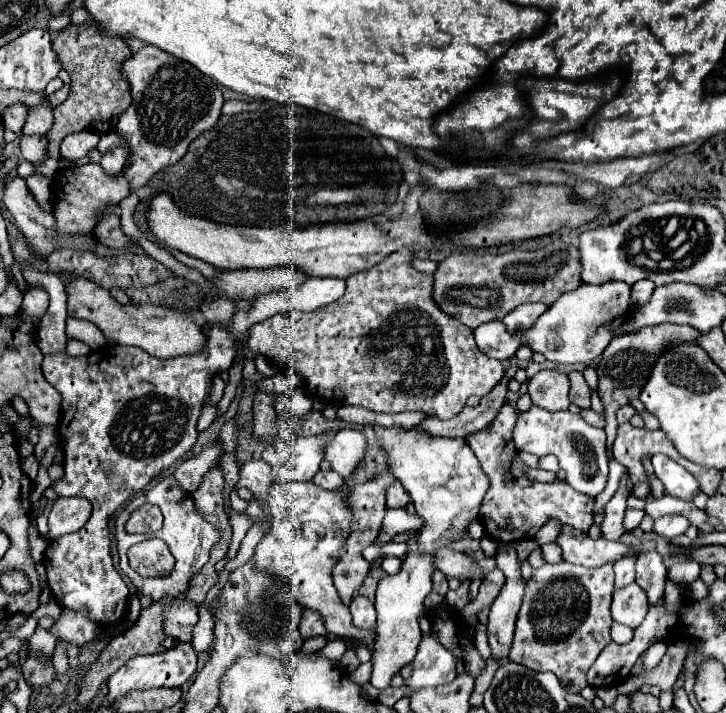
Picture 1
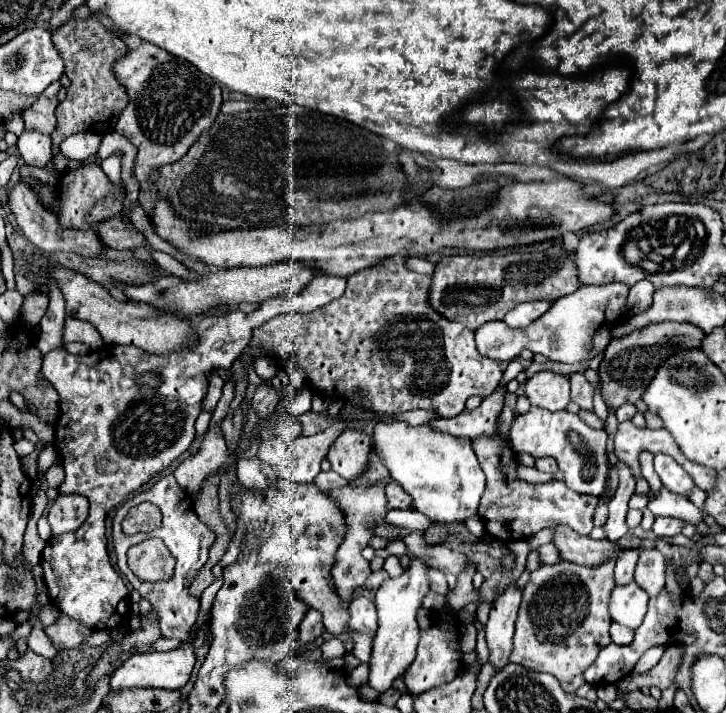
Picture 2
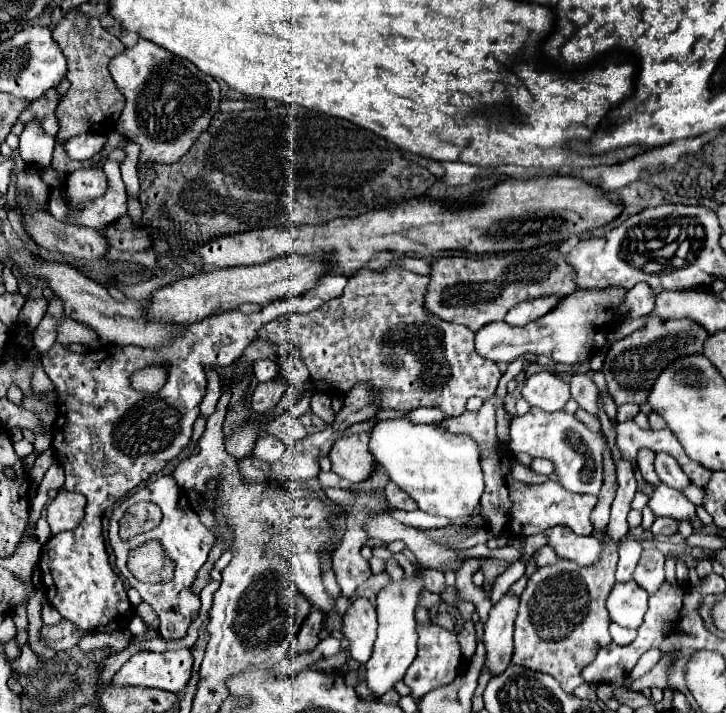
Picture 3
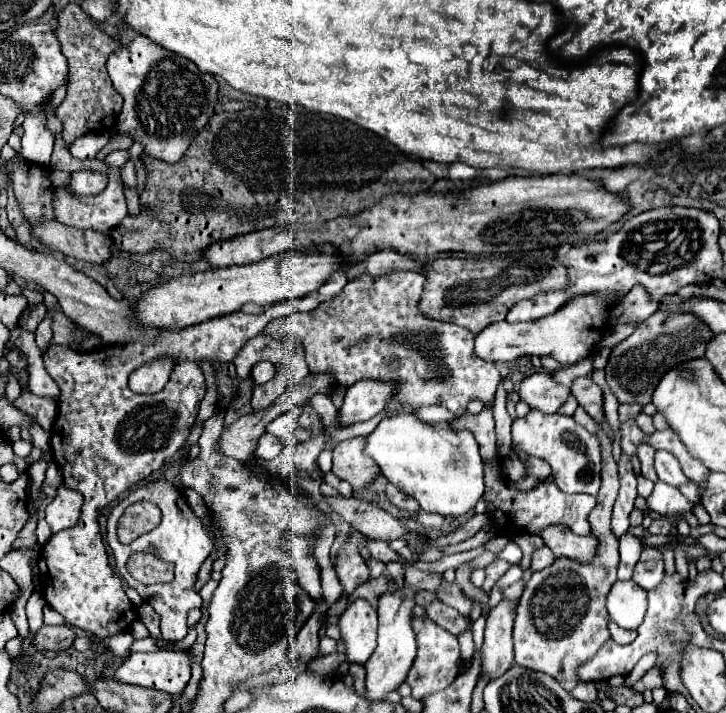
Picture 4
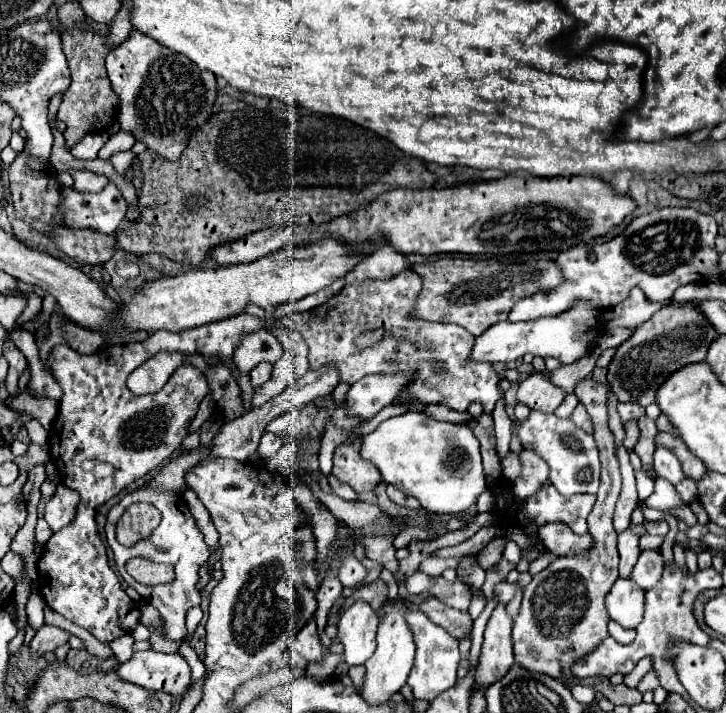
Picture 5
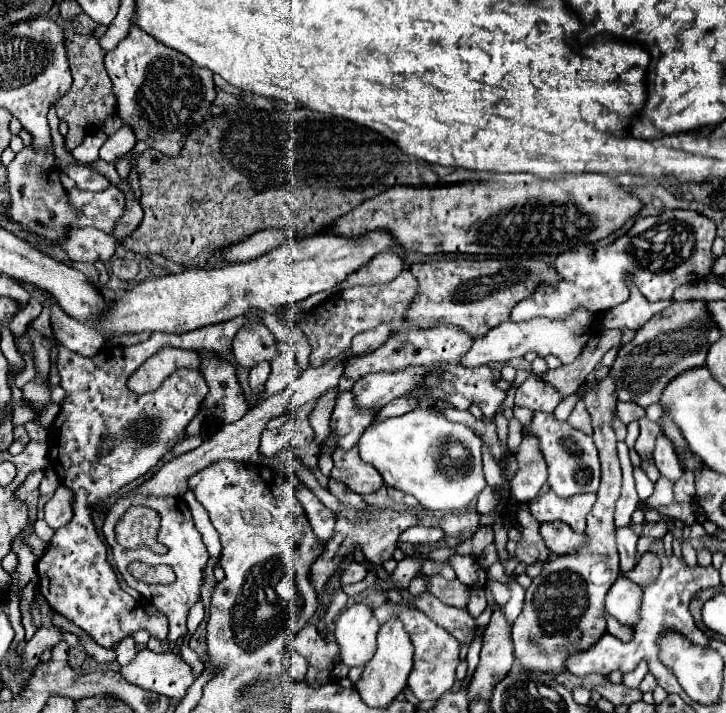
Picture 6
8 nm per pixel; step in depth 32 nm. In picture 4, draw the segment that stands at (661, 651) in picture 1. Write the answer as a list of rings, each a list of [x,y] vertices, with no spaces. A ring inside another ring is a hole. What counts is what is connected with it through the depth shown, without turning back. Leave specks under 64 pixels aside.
[[[650,652],[650,654],[644,654],[642,658],[640,658],[640,662],[634,666],[634,670],[628,674],[628,678],[626,678],[626,684],[634,684],[636,680],[640,680],[654,664],[656,664],[656,660],[658,660],[658,654],[654,652]]]

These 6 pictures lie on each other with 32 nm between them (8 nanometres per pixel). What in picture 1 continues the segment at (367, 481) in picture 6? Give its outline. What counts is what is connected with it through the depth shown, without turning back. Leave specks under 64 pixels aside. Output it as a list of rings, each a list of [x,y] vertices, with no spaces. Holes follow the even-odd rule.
[[[352,428],[340,430],[328,444],[324,460],[332,464],[332,470],[336,470],[340,476],[350,476],[356,468],[356,464],[362,460],[366,448],[366,438]]]

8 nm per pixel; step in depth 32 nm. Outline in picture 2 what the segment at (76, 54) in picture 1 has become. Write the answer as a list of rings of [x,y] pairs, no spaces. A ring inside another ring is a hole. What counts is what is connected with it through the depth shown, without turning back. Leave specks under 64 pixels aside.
[[[96,16],[86,20],[70,18],[68,24],[54,30],[52,42],[64,60],[64,72],[70,78],[68,96],[56,108],[56,128],[50,134],[52,154],[58,154],[60,142],[76,132],[114,132],[120,112],[128,106],[130,98],[126,86],[122,86],[114,74],[114,62],[128,54],[128,46],[112,32],[108,32]]]

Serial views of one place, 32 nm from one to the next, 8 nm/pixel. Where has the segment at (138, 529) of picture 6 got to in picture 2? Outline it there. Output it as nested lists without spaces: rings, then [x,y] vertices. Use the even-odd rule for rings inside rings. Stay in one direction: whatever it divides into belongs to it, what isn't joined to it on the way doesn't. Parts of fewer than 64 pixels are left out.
[[[144,502],[128,512],[126,520],[122,522],[122,528],[124,528],[124,534],[130,536],[140,532],[150,532],[160,524],[162,524],[160,508],[150,502]]]

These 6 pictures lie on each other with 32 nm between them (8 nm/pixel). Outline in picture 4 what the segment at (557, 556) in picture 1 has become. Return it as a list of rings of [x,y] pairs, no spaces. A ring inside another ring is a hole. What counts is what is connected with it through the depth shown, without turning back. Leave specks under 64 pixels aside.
[[[544,546],[544,548],[540,548],[540,550],[534,552],[534,556],[532,556],[532,570],[534,570],[534,572],[536,572],[536,570],[542,570],[542,568],[550,566],[554,560],[556,560],[554,552],[552,552],[548,546]]]

